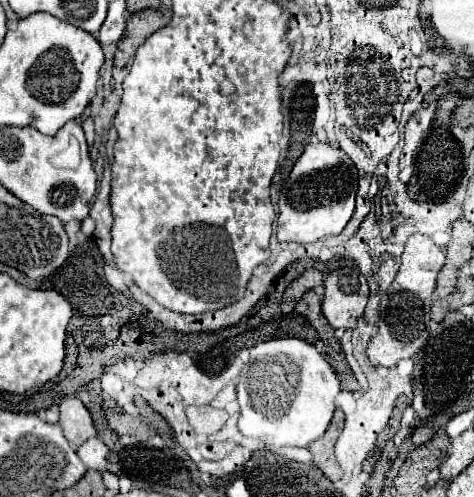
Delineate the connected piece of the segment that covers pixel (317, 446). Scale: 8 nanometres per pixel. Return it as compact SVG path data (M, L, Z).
M332 423L330 429L320 439L310 443L310 451L314 455L314 465L330 481L338 481L342 477L342 469L334 457L334 443L336 443L336 423Z

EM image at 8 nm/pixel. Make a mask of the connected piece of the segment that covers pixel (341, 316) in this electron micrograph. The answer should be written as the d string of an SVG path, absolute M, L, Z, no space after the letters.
M342 267L342 269L332 271L324 279L324 287L326 287L326 293L324 293L324 299L322 299L322 313L328 319L328 323L334 329L340 329L340 327L342 329L354 329L364 307L366 307L368 293L370 293L366 277L356 267Z

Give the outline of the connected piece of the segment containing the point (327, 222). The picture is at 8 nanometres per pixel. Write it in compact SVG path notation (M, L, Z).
M326 143L306 145L302 157L296 161L282 185L282 195L278 201L278 241L314 243L322 237L338 235L338 229L344 229L354 213L356 189L358 171L344 151Z

